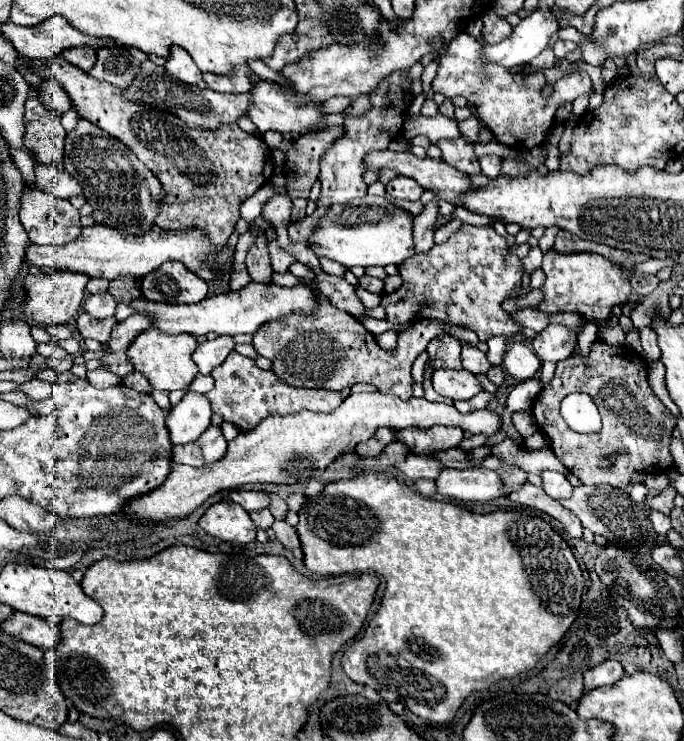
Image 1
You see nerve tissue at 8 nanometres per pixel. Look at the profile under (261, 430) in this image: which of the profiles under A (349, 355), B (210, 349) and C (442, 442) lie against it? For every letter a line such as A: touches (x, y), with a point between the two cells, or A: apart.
A: touches (395, 395)
B: apart
C: touches (429, 427)

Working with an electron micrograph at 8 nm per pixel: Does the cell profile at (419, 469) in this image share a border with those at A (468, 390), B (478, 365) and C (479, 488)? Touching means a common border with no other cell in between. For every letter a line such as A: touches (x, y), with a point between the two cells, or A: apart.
A: apart
B: apart
C: touches (438, 473)

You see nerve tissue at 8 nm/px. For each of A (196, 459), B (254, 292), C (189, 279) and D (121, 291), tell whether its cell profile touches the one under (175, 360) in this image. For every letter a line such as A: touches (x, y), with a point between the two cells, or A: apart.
A: apart
B: touches (173, 334)
C: apart
D: apart

